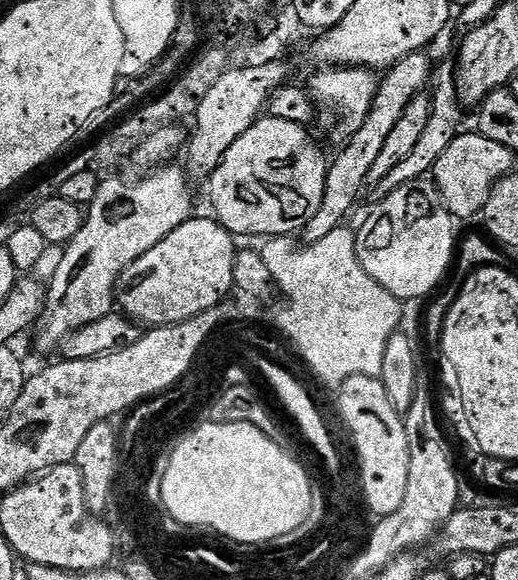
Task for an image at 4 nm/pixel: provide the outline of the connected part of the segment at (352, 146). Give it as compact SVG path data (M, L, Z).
M423 51L405 55L405 59L401 59L382 74L379 91L365 123L354 136L346 140L347 146L336 155L335 161L333 157L327 166L325 199L317 215L313 215L313 219L309 219L307 224L305 230L307 245L316 245L318 241L325 239L325 235L329 235L329 231L340 228L346 222L343 220L350 215L351 208L358 203L359 196L363 193L363 188L371 181L373 163L377 160L381 147L385 147L385 139L389 139L389 134L392 133L393 127L397 127L397 121L401 119L401 115L405 115L405 109L409 107L409 103L413 103L413 99L420 96L426 90L423 88L426 85L428 88L432 80L433 68L431 69L431 61L426 57L427 55Z

